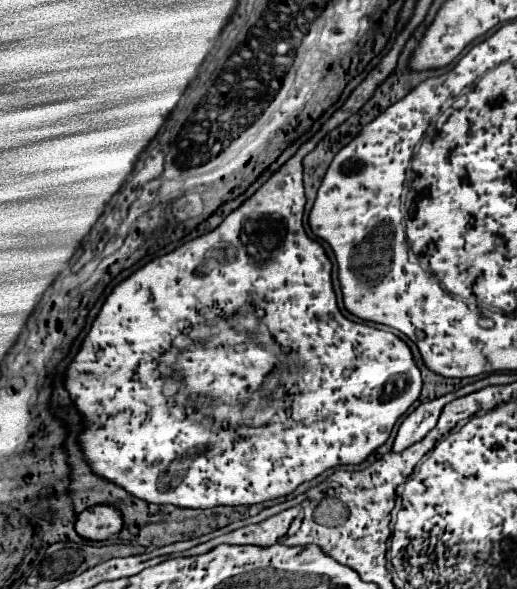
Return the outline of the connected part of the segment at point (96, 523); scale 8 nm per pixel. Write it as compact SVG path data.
M100 504L96 508L88 508L88 510L80 512L74 528L84 540L98 540L100 542L100 540L106 540L106 538L120 532L122 514L116 512L116 508L112 508L112 506Z

